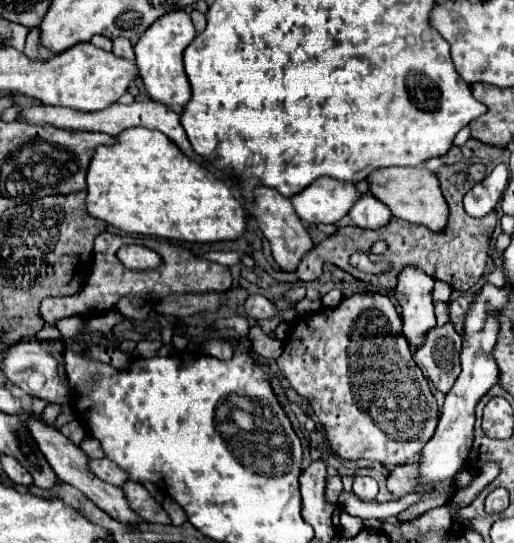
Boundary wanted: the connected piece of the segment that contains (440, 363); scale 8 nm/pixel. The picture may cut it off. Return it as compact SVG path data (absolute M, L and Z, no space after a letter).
M446 323L444 327L428 331L424 347L414 355L416 363L424 367L430 383L442 393L448 393L460 375L460 349L460 333L456 333L452 323Z

